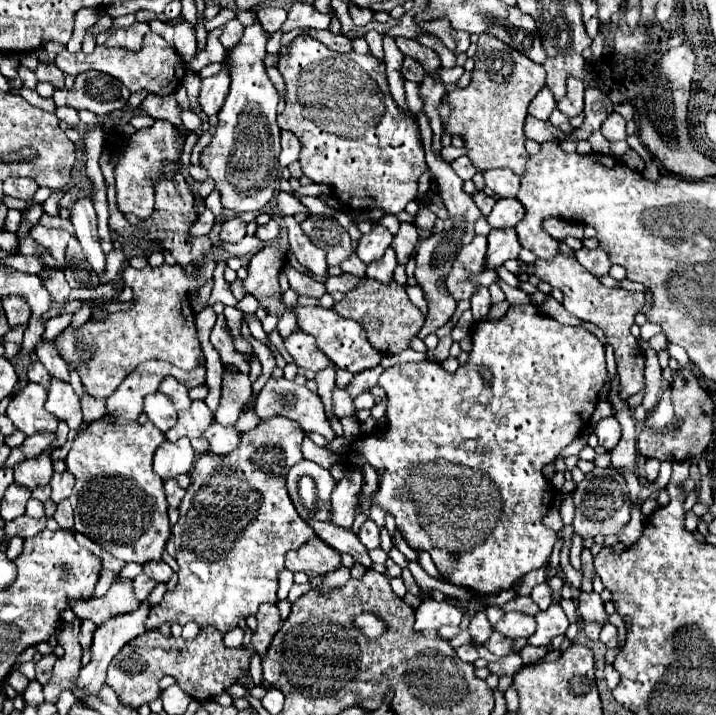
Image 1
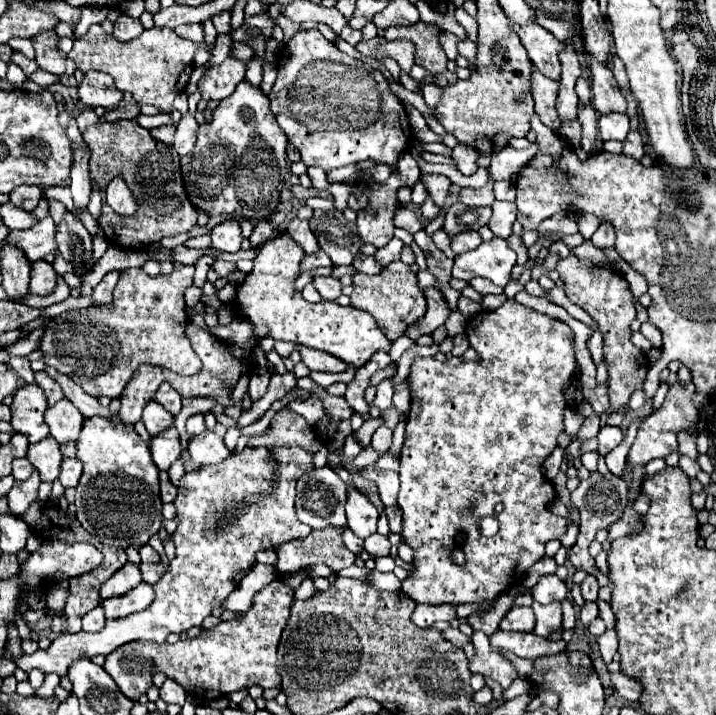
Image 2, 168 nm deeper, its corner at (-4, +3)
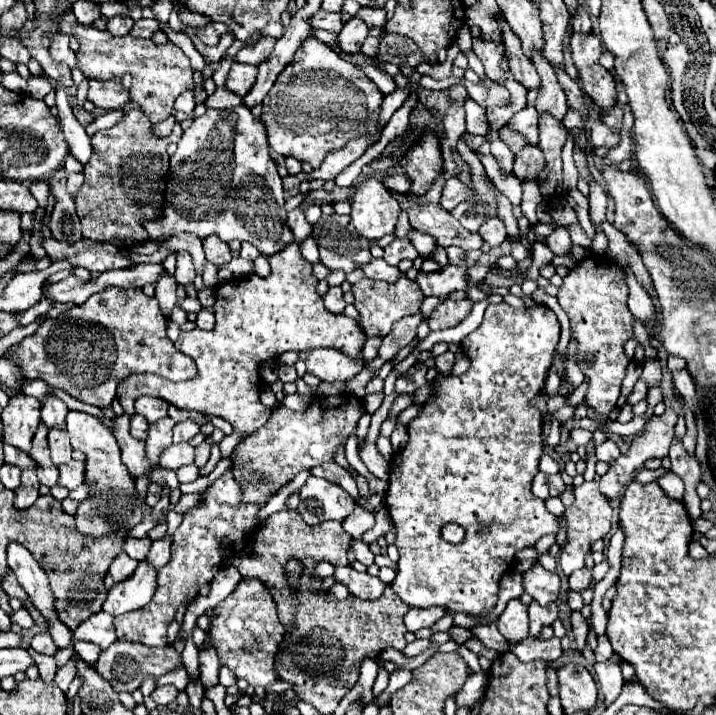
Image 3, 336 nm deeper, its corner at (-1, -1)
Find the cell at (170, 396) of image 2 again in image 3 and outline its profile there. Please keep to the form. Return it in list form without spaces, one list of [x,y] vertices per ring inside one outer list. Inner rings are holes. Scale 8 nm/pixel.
[[[138,397],[134,403],[134,409],[144,419],[148,419],[148,423],[154,423],[168,415],[168,403],[162,399],[156,399],[156,397]]]

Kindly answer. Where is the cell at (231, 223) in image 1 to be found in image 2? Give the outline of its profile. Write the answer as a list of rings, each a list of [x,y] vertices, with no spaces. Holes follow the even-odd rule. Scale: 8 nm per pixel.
[[[225,221],[217,227],[213,227],[211,231],[211,237],[213,237],[213,243],[211,247],[219,249],[219,251],[229,251],[229,253],[235,253],[241,249],[241,243],[243,243],[243,235],[241,235],[241,225],[237,221]]]

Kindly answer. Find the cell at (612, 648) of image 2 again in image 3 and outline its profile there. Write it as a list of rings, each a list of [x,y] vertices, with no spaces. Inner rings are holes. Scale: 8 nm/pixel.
[[[606,635],[598,637],[598,647],[596,647],[594,655],[596,655],[596,661],[598,661],[598,663],[600,663],[600,661],[608,661],[608,659],[614,655],[614,651],[612,651],[610,641],[608,641]]]

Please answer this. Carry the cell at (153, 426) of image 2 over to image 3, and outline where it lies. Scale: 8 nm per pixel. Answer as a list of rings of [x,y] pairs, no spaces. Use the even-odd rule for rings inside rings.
[[[132,415],[130,417],[130,433],[136,439],[146,439],[146,431],[148,431],[148,421],[142,415]]]

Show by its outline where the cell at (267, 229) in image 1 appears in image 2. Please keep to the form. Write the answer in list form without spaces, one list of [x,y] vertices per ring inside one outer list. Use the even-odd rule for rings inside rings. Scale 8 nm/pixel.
[[[261,221],[259,225],[255,225],[255,229],[253,229],[249,241],[251,241],[253,247],[259,247],[261,243],[265,243],[265,241],[269,241],[269,239],[273,239],[273,237],[275,237],[273,225],[271,225],[269,221]]]

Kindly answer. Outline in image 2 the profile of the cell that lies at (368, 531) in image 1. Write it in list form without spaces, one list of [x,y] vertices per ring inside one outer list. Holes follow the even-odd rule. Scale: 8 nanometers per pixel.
[[[351,483],[347,485],[347,503],[345,503],[345,511],[347,511],[347,527],[361,539],[371,537],[373,533],[377,533],[377,521],[379,521],[379,513],[375,509],[375,505],[361,495]]]

